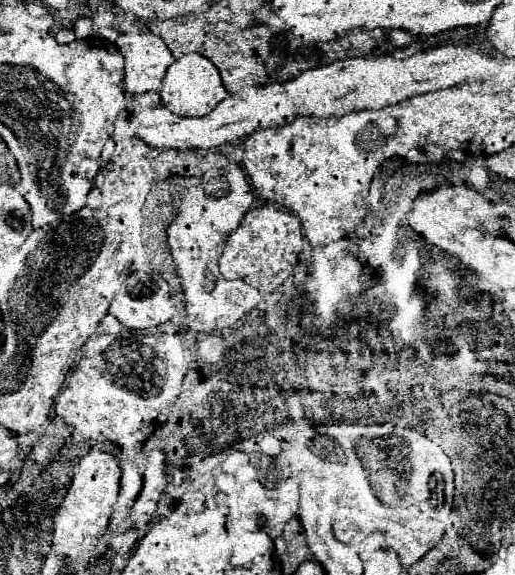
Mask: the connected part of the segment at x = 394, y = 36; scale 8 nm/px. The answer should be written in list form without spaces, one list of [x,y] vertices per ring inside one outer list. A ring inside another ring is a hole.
[[[400,28],[393,29],[388,34],[388,40],[394,47],[400,48],[409,46],[414,41],[414,36],[409,32],[404,32]]]

